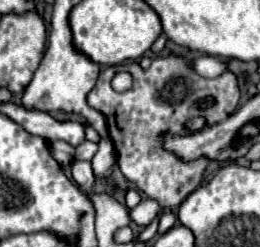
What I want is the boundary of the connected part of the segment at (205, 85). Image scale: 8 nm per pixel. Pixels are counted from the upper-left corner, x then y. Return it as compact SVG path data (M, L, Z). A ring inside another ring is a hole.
M180 55L156 57L148 69L142 69L134 61L106 67L98 77L96 87L88 93L88 103L106 117L108 133L118 153L120 171L132 185L136 185L138 191L146 193L150 199L156 199L162 209L180 205L200 185L208 165L206 157L198 157L194 161L176 157L172 151L162 147L164 137L168 133L182 137L194 135L196 131L188 129L186 121L196 117L204 117L206 127L226 121L236 111L238 99L238 77L232 71L226 71L216 79L206 79L192 69L192 59ZM118 71L128 71L134 79L126 93L116 93L110 87L110 81ZM202 99L212 99L212 105L200 107ZM152 149L156 149L156 157L150 157Z

